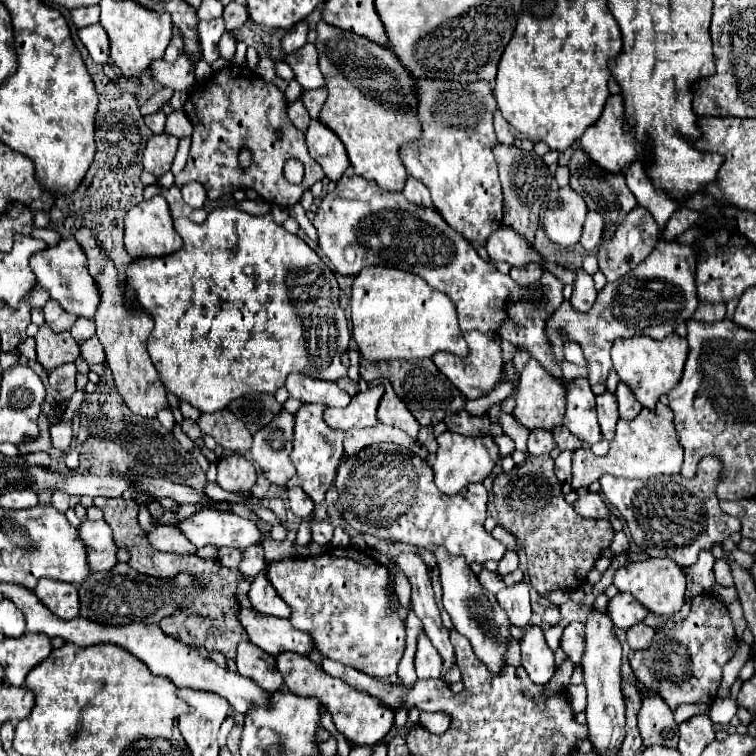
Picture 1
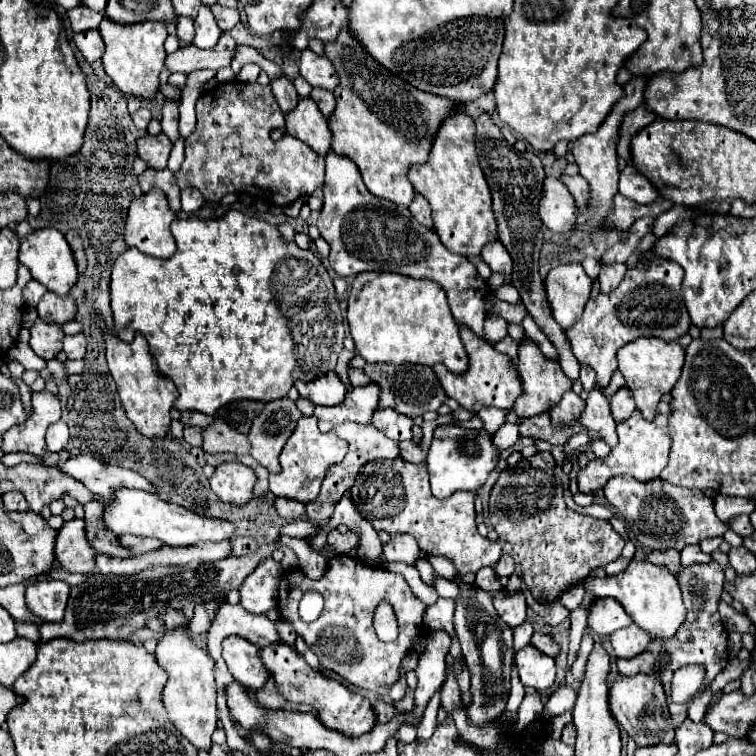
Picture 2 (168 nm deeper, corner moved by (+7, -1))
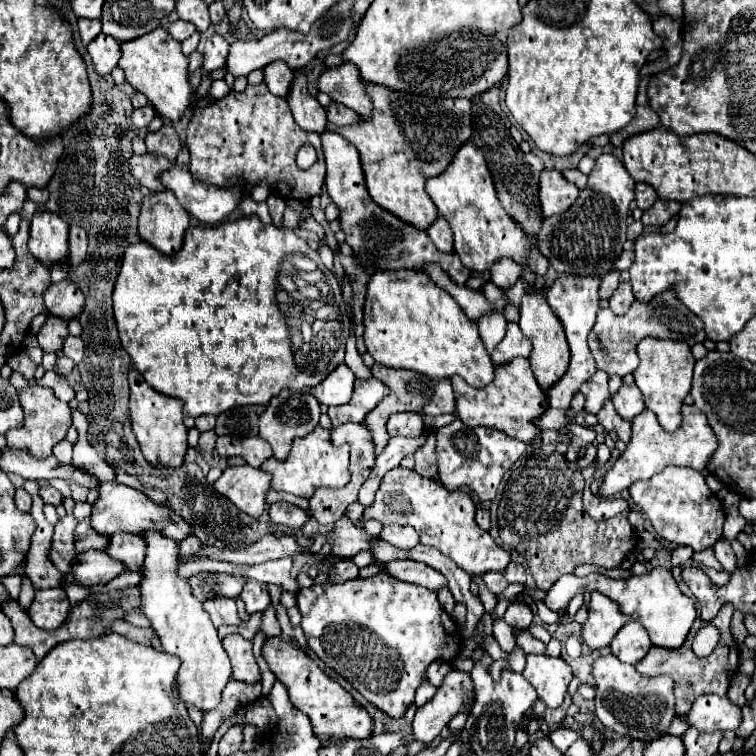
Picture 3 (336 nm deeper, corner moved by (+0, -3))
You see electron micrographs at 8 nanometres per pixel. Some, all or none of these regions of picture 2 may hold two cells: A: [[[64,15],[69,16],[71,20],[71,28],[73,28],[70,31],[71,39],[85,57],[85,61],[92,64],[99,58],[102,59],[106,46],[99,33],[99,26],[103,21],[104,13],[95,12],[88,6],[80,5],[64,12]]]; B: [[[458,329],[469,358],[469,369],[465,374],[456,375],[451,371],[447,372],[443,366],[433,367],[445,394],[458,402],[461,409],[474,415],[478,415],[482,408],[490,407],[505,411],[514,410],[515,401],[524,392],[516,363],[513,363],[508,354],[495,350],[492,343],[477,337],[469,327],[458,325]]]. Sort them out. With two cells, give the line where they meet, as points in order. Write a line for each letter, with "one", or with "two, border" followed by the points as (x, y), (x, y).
A: two, border (98, 29), (87, 29), (84, 32), (74, 32), (72, 34)
B: one

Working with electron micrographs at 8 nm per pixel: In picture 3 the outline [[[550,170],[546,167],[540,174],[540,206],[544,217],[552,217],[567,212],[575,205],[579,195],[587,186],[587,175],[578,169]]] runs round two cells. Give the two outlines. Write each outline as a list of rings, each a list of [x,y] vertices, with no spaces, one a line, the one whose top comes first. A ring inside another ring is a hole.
[[[546,167],[540,174],[540,206],[544,217],[552,217],[567,212],[575,205],[582,194],[578,187],[571,184],[561,170],[550,170]]]
[[[568,167],[569,170],[565,170],[562,168],[561,174],[563,174],[564,178],[571,182],[571,184],[578,187],[578,190],[581,190],[583,193],[587,186],[587,175],[583,172],[580,172],[578,169],[573,169],[572,167]]]

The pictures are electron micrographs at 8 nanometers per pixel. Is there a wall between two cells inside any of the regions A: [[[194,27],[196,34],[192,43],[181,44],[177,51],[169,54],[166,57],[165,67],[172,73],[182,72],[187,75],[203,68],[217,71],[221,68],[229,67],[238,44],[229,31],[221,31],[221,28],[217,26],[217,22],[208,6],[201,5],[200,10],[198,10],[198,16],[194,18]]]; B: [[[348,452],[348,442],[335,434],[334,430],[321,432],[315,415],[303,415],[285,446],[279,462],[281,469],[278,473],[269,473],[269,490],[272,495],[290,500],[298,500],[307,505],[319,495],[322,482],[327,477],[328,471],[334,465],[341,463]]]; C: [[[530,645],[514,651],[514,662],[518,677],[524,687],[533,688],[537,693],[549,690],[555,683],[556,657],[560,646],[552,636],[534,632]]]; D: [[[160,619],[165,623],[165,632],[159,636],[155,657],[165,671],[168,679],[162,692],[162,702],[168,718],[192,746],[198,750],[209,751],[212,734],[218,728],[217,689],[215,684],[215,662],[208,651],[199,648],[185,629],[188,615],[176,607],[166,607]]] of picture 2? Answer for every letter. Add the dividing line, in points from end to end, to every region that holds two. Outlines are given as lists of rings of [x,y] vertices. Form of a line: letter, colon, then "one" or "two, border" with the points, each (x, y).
A: two, border (222, 31), (212, 47), (202, 48), (191, 43)
B: one
C: two, border (530, 645), (543, 653), (555, 657)
D: one

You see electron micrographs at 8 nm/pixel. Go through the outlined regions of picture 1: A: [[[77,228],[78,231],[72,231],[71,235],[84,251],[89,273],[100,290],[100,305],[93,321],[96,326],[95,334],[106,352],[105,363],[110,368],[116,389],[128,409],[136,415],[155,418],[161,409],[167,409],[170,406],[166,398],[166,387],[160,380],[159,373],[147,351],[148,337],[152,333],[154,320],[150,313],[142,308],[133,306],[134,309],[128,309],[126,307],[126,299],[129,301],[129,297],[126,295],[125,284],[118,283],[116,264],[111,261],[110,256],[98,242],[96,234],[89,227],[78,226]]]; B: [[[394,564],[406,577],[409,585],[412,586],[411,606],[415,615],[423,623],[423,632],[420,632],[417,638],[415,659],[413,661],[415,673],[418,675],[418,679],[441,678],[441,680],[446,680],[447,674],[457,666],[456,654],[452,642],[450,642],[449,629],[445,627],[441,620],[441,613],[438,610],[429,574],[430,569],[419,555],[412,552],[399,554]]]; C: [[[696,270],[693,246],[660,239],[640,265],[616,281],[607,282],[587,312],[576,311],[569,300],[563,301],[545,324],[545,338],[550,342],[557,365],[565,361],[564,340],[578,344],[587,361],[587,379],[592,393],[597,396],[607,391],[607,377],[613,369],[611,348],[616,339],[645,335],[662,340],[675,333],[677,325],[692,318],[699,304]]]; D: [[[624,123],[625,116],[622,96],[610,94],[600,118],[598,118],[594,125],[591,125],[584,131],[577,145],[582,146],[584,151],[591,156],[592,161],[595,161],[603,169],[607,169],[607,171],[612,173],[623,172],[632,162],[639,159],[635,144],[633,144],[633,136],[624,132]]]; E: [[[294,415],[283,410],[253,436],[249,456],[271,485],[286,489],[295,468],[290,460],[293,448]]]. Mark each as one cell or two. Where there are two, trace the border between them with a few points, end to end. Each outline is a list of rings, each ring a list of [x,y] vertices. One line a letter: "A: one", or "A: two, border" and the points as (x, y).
A: one
B: two, border (423, 632), (441, 657), (441, 677)
C: one
D: one
E: one

